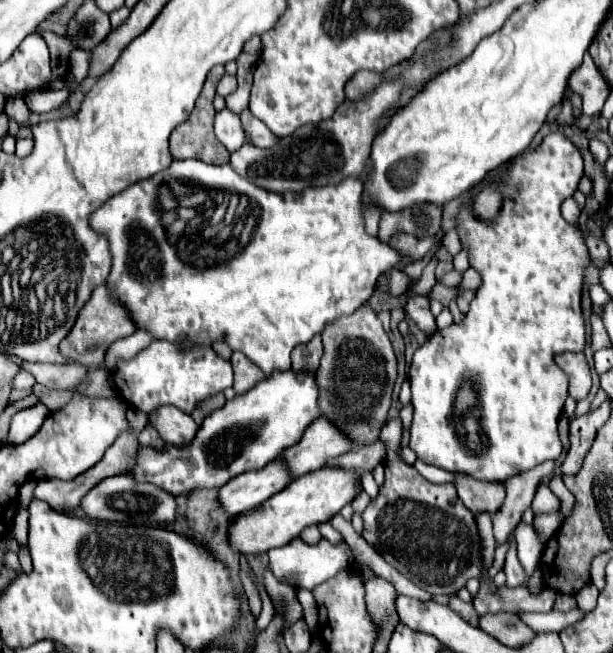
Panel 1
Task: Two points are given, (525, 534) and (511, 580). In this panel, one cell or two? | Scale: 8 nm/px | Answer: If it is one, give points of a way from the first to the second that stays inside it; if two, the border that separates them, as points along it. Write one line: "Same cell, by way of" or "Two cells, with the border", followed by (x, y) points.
Two cells, with the border (512, 536), (515, 537), (517, 542), (518, 560), (520, 561), (522, 568), (525, 570), (526, 579), (523, 583), (523, 586)

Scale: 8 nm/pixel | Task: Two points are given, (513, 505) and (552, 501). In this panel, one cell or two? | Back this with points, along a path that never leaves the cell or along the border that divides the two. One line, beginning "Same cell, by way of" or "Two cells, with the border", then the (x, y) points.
Two cells, with the border (531, 507), (532, 500), (534, 499), (534, 494), (536, 493), (537, 487), (541, 484), (542, 481)

